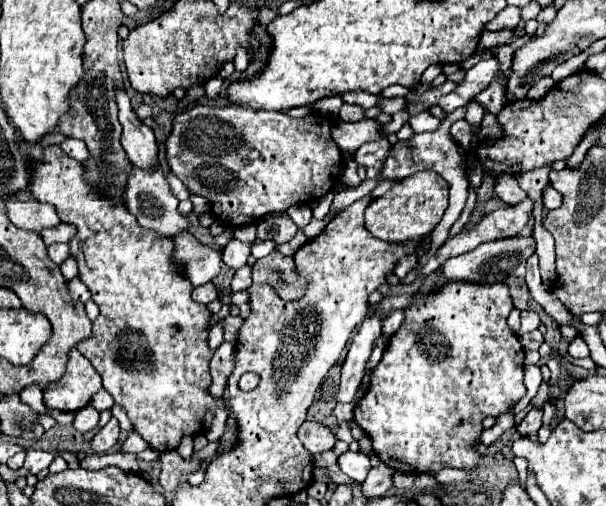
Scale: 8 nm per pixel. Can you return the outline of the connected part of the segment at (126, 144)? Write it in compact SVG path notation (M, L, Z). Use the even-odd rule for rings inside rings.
M116 88L116 106L118 122L122 126L122 148L128 160L136 166L150 166L150 162L158 162L158 146L154 132L136 118L124 88Z

